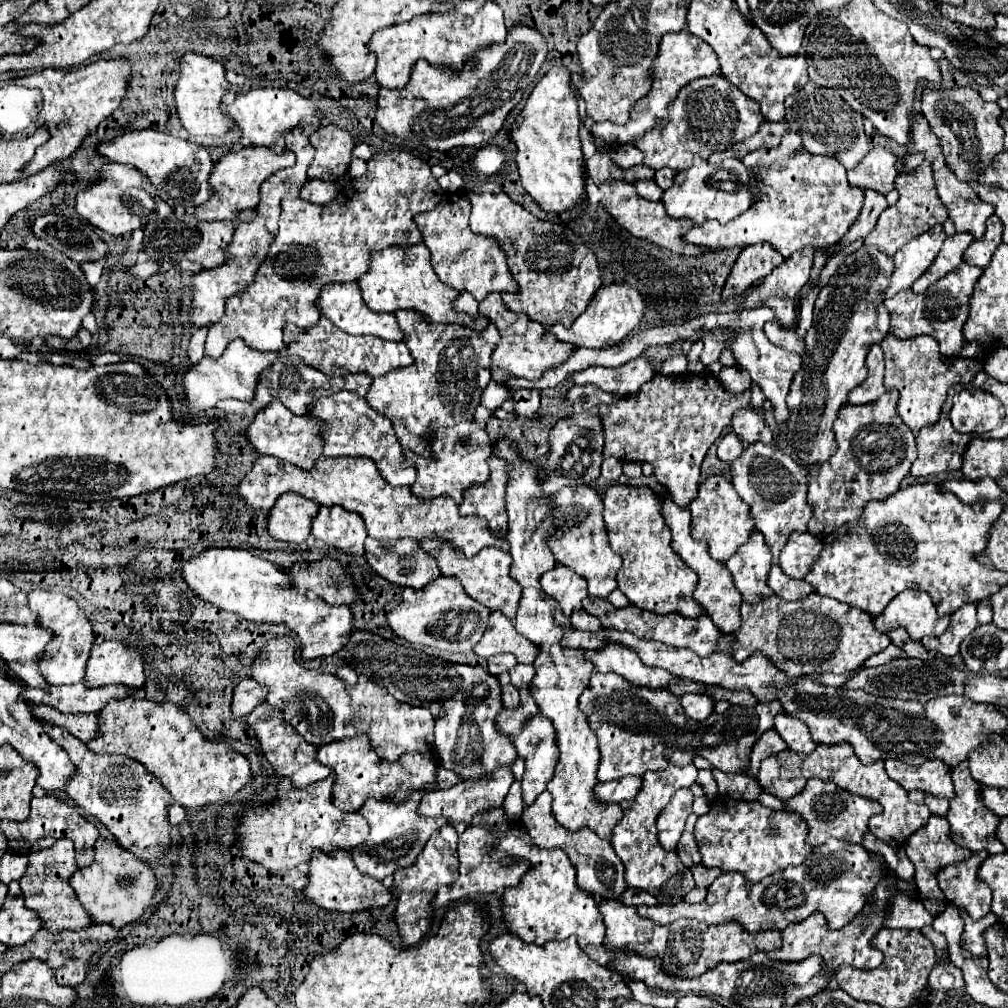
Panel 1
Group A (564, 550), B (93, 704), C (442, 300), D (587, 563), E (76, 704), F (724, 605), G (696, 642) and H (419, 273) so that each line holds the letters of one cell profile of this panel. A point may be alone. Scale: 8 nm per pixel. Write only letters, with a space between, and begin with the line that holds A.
A D
B E
C H
F
G

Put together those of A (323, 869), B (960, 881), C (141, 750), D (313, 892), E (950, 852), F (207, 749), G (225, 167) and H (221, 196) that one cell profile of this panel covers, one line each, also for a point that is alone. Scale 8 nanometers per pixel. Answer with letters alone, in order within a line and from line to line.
A D
B
C F
E
G H

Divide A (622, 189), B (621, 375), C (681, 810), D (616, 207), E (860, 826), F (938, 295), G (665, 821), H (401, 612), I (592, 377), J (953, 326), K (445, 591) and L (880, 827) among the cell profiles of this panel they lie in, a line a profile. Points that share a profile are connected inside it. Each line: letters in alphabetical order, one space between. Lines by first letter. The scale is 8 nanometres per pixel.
A D
B I
C G
E
F J
H K
L

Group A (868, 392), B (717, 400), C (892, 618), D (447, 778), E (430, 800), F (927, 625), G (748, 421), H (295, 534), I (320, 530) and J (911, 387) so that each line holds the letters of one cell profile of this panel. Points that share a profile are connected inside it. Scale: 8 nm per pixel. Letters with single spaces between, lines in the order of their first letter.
A
B
C F
D
E
G
H
I
J

